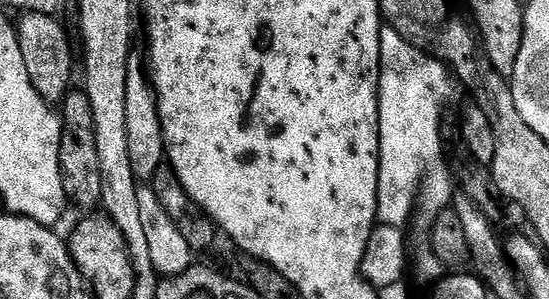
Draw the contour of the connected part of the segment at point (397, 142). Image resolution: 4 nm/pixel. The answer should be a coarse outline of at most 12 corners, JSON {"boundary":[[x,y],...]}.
{"boundary":[[383,25],[378,216],[425,231],[452,202],[445,62]]}

